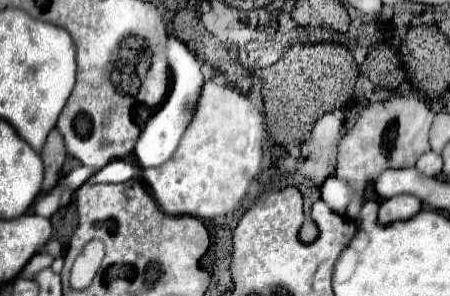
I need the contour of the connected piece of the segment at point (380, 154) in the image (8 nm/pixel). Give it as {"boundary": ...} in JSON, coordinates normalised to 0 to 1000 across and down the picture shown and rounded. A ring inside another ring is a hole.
{"boundary":[[[889,324],[858,345],[827,345],[800,372],[800,392],[782,439],[773,439],[751,486],[751,554],[747,601],[769,608],[787,642],[769,723],[791,736],[800,703],[791,703],[791,642],[818,635],[853,574],[862,568],[907,568],[956,507],[951,439],[964,405],[964,378],[942,331]]]}

